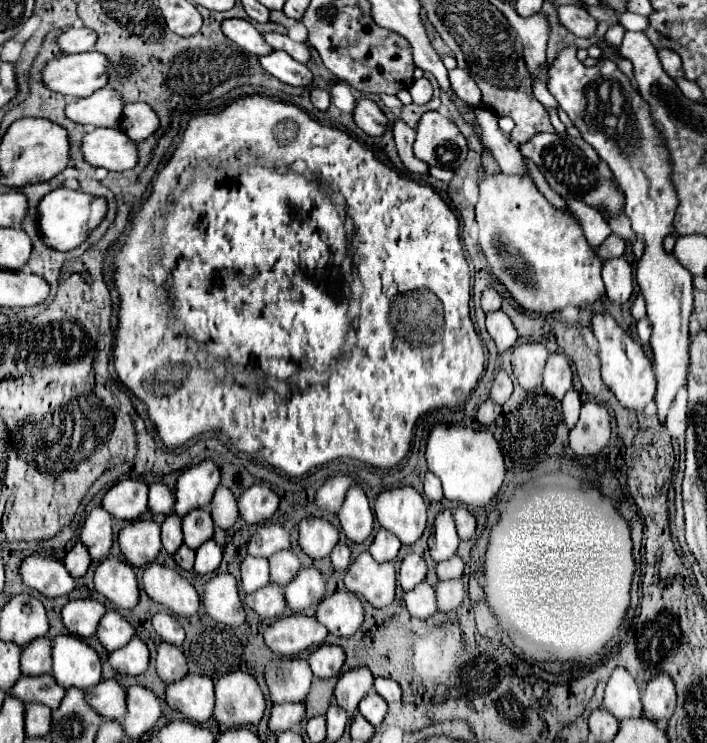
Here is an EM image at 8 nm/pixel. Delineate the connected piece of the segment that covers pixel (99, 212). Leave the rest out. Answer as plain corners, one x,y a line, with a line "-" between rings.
58,188
48,192
38,206
38,214
40,214
38,226
42,232
44,244
60,252
78,248
88,238
88,234
104,220
106,212
108,212
106,198
96,198
82,190
68,190
68,188

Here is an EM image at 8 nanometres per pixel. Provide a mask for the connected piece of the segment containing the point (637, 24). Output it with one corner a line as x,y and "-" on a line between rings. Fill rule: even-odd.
616,10
616,16
619,24
630,31
644,31
649,26
649,20
645,16
633,14
630,12
620,13

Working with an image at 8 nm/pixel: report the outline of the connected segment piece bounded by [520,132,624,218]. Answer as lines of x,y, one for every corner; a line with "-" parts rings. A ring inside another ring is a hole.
544,132
540,136
534,136
526,144
520,144
520,152
538,166
538,170
544,174
550,188
554,192
558,192
562,198
584,200
592,208
606,210
610,214
610,218
624,212
624,194
614,184
614,180
602,176
598,172
596,164
592,160
588,160
588,156
576,144
572,144
568,138

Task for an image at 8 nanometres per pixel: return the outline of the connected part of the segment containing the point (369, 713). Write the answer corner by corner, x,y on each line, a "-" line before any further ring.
370,692
368,696
364,696
364,700
358,706
360,714
372,724
372,726
380,726
386,712
388,712
388,704
382,696
378,696
376,692

